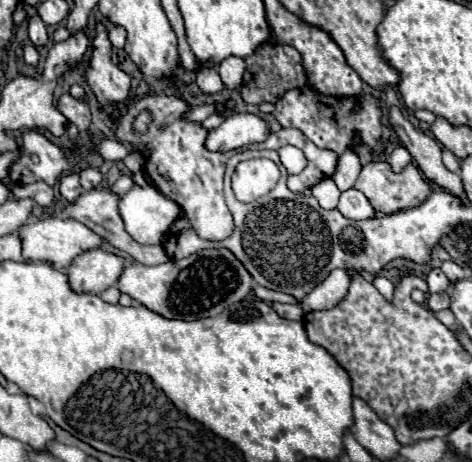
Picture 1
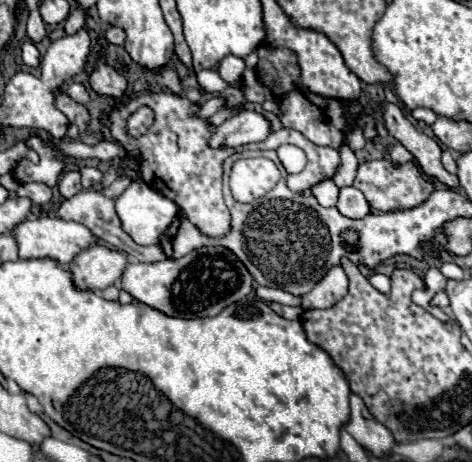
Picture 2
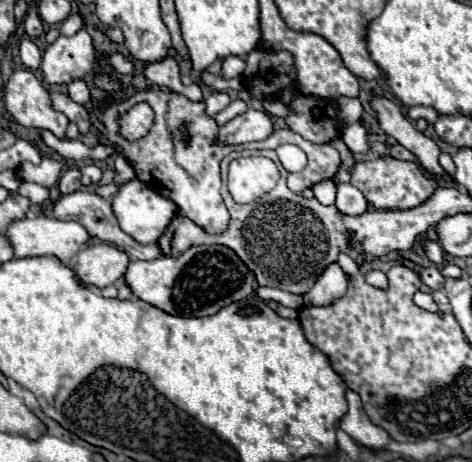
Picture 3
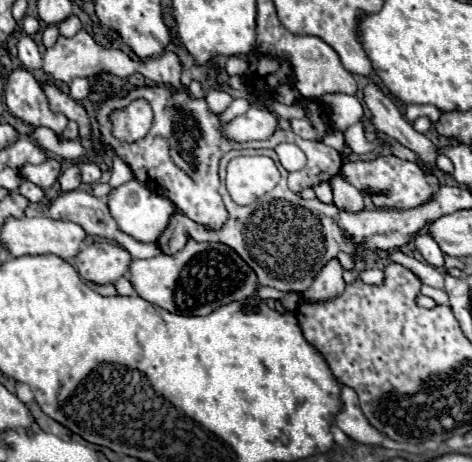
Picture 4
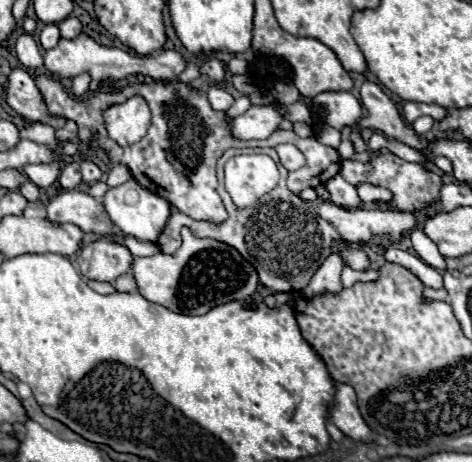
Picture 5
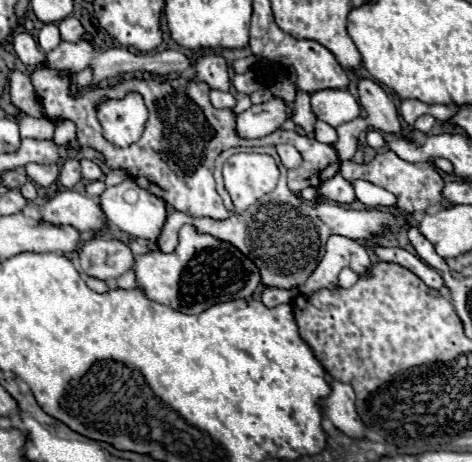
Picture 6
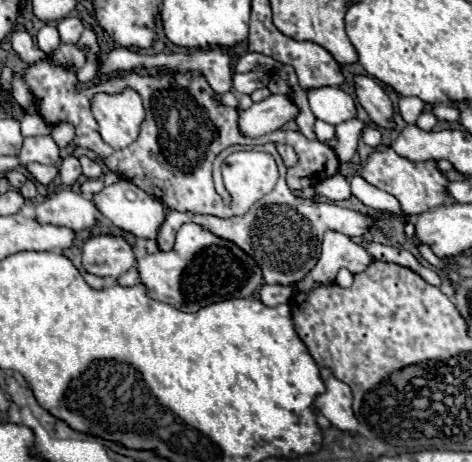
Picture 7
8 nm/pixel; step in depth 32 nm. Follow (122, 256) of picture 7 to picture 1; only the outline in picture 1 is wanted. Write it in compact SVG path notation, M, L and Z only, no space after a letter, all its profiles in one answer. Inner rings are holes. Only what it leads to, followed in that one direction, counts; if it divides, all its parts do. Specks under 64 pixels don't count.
M92 248L78 254L66 268L74 292L104 292L114 286L124 270L124 258L104 248Z

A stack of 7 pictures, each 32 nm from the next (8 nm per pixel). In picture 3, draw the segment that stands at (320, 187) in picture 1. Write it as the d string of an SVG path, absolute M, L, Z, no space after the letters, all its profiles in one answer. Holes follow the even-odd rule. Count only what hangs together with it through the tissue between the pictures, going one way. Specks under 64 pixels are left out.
M332 180L318 182L316 186L312 186L312 190L314 190L314 196L318 198L320 204L326 204L326 206L334 204L334 200L336 200L336 188L334 188Z

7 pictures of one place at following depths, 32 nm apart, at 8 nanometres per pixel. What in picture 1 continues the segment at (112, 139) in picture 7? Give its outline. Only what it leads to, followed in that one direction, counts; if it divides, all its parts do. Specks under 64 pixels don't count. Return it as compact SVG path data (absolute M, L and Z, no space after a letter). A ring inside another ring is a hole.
M144 110L144 112L140 112L136 118L134 118L134 122L132 122L132 128L134 128L134 132L146 132L148 130L148 124L152 122L152 114L148 112L148 110Z

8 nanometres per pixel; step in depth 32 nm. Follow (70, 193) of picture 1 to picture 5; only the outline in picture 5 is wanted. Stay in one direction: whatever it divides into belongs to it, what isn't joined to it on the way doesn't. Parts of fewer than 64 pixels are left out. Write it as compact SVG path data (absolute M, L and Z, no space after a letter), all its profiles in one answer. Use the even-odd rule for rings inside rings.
M68 162L68 164L62 168L58 182L60 182L60 186L62 186L64 190L76 188L76 186L82 182L82 176L80 176L80 164L78 164L78 162Z

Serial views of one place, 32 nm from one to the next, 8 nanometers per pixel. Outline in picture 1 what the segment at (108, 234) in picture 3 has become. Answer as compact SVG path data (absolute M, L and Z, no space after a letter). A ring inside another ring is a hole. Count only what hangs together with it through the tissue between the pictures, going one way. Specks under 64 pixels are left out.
M94 188L90 192L82 192L78 196L78 200L74 200L72 204L66 204L64 216L82 222L92 232L102 236L108 244L112 244L114 248L130 254L136 262L142 262L142 264L162 264L164 260L170 260L168 256L164 256L164 248L160 248L160 246L142 246L142 244L136 244L136 240L132 240L132 236L128 236L128 232L124 230L124 224L120 220L118 208L116 208L116 200L118 200L118 196L112 194L108 188Z

